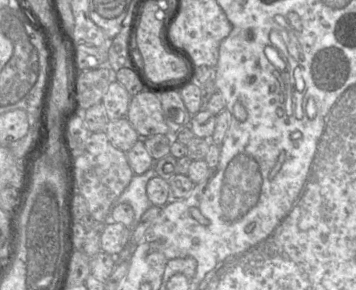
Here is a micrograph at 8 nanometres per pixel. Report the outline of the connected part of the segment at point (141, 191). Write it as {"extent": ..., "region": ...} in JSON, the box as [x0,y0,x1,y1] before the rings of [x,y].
{"extent":[117,165,157,236],"region":[[[154,165],[141,175],[133,174],[130,183],[117,199],[117,203],[127,203],[133,208],[132,224],[127,226],[130,227],[130,236],[144,212],[151,206],[147,197],[147,183],[155,176],[157,174]]]}

